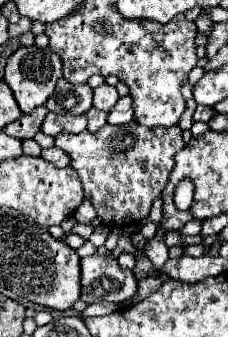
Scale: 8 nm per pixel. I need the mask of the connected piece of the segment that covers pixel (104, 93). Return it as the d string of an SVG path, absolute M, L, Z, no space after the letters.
M103 83L93 93L93 107L101 109L101 111L111 111L113 105L117 103L117 99L119 99L117 89L111 87L111 85L107 85L107 83Z

